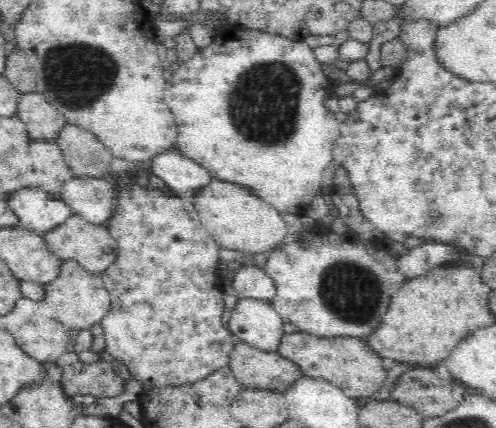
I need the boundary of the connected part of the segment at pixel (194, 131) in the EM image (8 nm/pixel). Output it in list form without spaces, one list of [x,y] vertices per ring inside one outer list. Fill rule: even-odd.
[[[238,30],[230,36],[224,36],[220,42],[220,36],[213,38],[204,48],[198,48],[192,58],[179,63],[179,68],[166,81],[164,88],[164,101],[170,112],[174,115],[176,124],[179,126],[177,138],[178,148],[184,156],[188,156],[201,164],[210,174],[216,178],[222,178],[226,182],[238,182],[246,186],[252,193],[272,205],[279,213],[302,214],[310,200],[320,194],[320,180],[322,174],[331,163],[334,163],[332,150],[336,139],[340,136],[339,122],[324,105],[326,96],[334,92],[336,83],[328,78],[316,57],[317,53],[303,41],[293,41],[280,35],[256,32],[256,30]]]

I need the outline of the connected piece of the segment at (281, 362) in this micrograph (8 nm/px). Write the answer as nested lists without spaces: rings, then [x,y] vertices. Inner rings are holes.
[[[239,343],[232,350],[229,356],[229,367],[236,380],[240,380],[244,388],[276,390],[283,392],[288,386],[294,384],[296,378],[302,378],[300,368],[292,364],[290,360],[282,357],[277,351],[262,351],[248,343]]]

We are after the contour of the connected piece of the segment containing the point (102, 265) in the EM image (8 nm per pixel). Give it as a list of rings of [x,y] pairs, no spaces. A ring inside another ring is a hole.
[[[78,214],[70,215],[62,224],[44,233],[44,241],[52,254],[63,260],[74,260],[88,272],[100,274],[100,270],[106,270],[118,256],[116,239],[105,224],[92,224]]]

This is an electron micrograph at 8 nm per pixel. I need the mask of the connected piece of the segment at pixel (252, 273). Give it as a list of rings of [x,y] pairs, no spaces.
[[[235,265],[232,268],[233,287],[238,298],[256,298],[270,301],[277,288],[268,273],[256,265]]]

